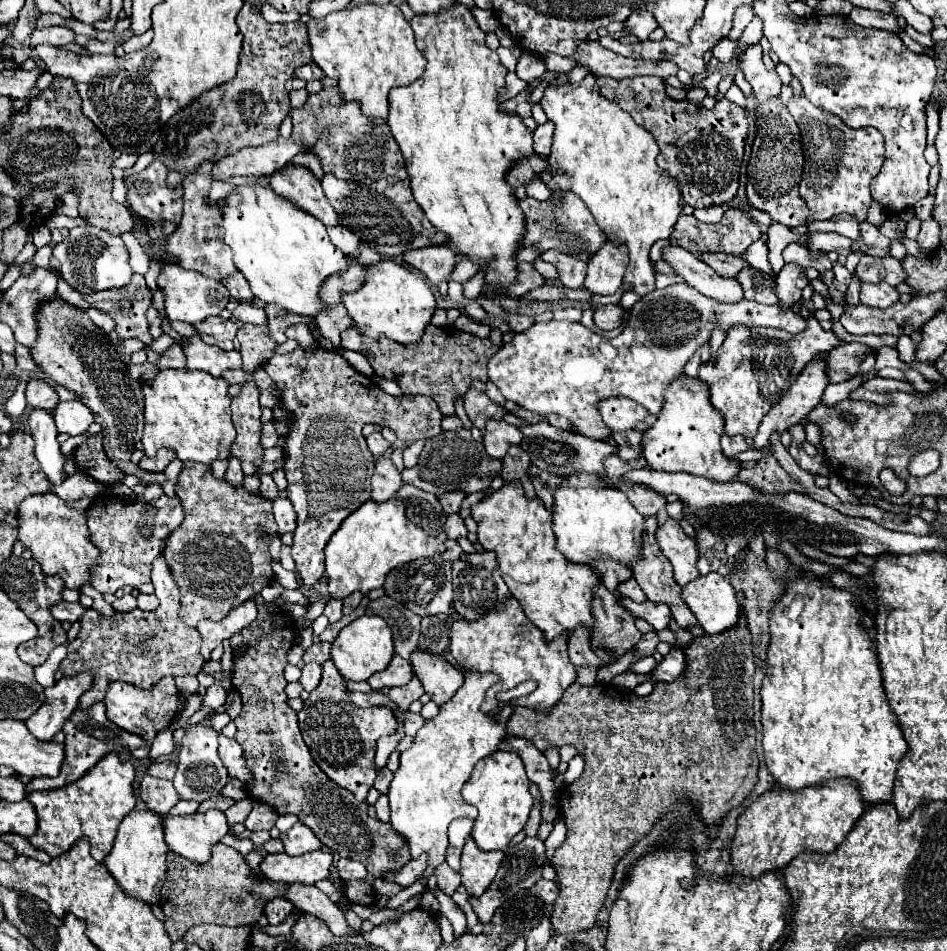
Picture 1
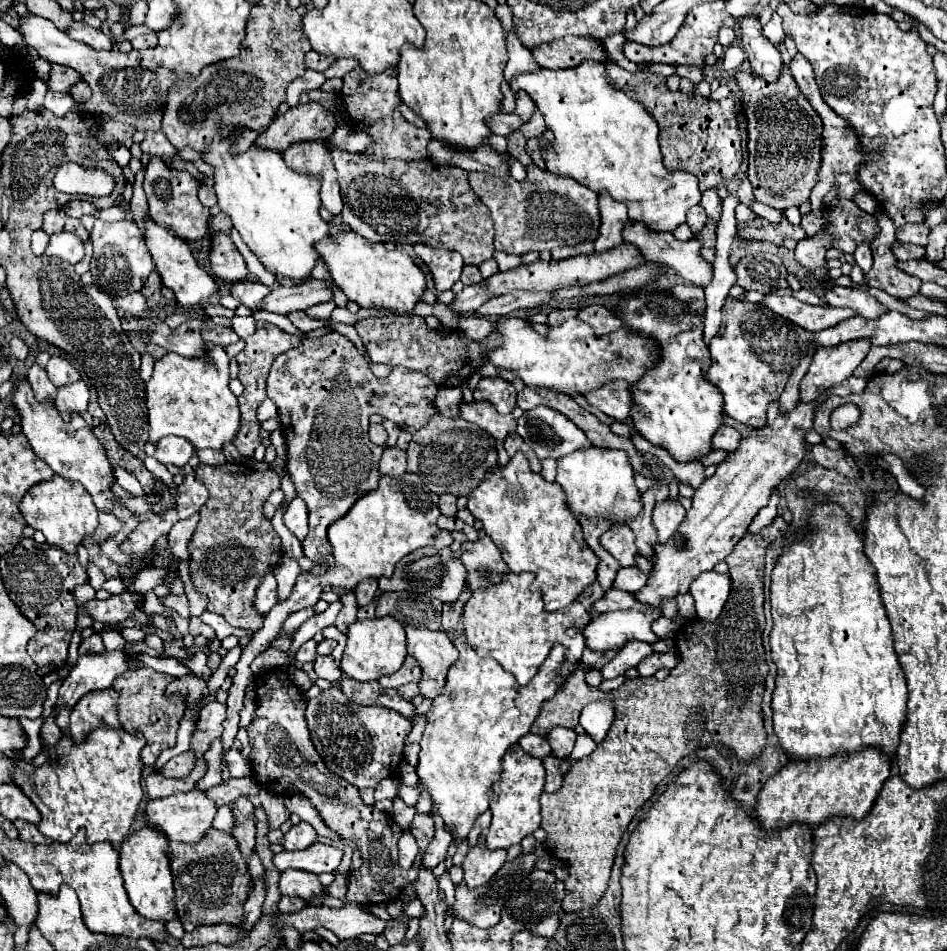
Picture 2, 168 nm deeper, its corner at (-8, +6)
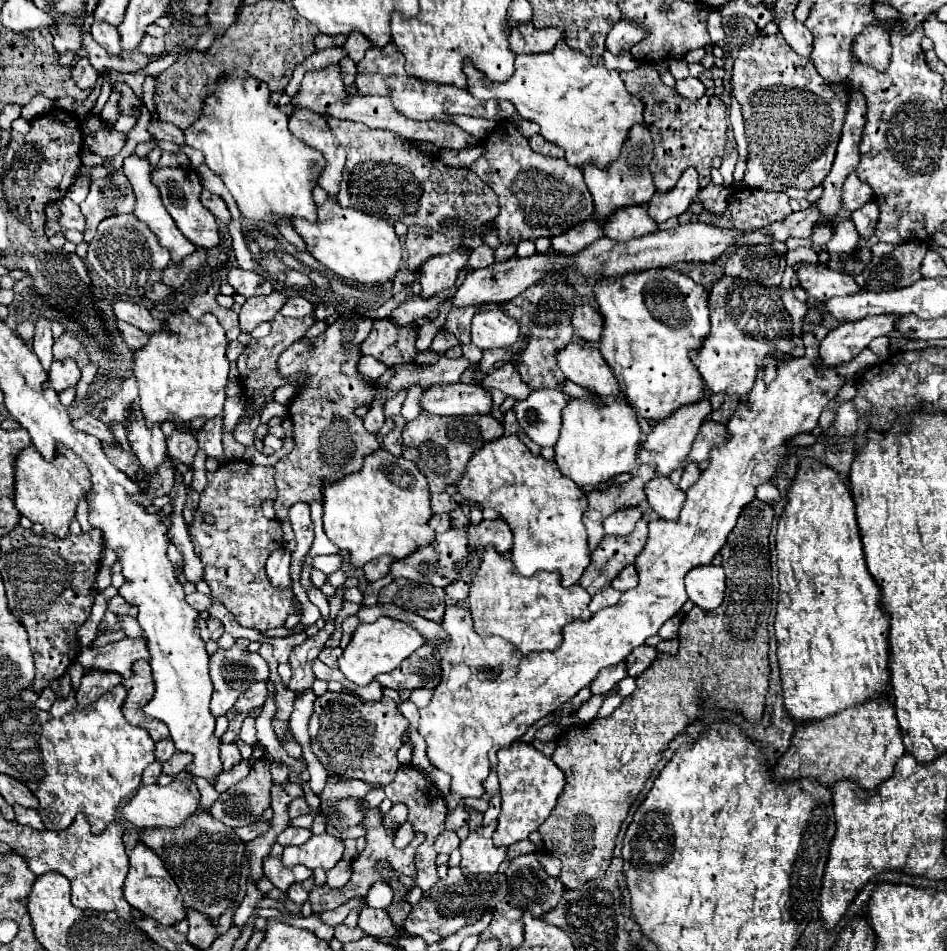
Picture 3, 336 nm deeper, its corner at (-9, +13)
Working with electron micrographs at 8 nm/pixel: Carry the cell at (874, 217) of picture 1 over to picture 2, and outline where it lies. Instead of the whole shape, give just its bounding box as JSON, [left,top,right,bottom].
[865,207,921,299]

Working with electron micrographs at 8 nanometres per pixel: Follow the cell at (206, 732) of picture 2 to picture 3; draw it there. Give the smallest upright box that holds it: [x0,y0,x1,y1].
[210,638,270,716]

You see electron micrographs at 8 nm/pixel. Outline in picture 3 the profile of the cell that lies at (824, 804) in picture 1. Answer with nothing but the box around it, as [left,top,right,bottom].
[774,694,904,788]

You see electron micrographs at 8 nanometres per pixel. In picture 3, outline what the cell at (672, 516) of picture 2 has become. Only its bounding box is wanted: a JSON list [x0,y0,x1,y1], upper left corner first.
[644,476,684,520]

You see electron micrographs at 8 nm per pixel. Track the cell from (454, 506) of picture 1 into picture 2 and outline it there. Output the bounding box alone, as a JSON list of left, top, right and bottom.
[437,495,457,515]

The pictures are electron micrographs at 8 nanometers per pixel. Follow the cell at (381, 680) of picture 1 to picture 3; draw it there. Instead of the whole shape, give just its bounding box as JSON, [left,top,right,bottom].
[376,644,442,690]

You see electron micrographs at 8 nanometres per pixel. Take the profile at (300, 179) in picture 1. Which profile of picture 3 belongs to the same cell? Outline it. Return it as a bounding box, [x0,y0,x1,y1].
[290,108,346,196]

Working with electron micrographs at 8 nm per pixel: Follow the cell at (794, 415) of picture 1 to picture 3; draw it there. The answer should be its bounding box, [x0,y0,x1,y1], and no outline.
[820,316,900,368]

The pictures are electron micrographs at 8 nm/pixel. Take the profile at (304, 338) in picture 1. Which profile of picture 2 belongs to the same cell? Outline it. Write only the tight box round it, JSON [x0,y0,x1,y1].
[289,311,323,331]

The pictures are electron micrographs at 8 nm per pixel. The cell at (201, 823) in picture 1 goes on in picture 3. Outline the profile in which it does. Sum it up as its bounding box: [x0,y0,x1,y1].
[122,780,200,828]

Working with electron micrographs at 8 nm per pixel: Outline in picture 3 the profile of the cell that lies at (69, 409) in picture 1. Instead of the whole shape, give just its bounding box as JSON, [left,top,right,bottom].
[44,358,80,392]

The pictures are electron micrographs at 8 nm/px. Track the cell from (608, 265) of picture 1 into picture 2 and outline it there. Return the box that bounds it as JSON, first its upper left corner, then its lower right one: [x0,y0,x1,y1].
[595,197,627,251]

